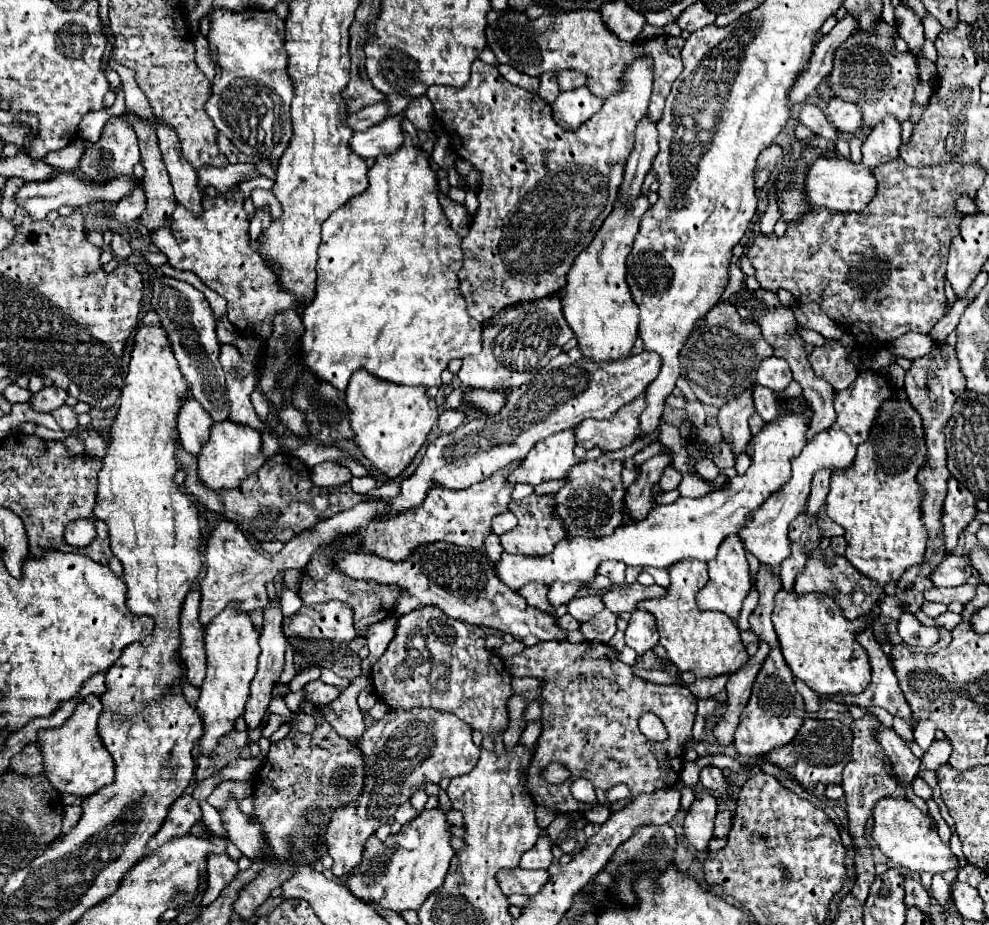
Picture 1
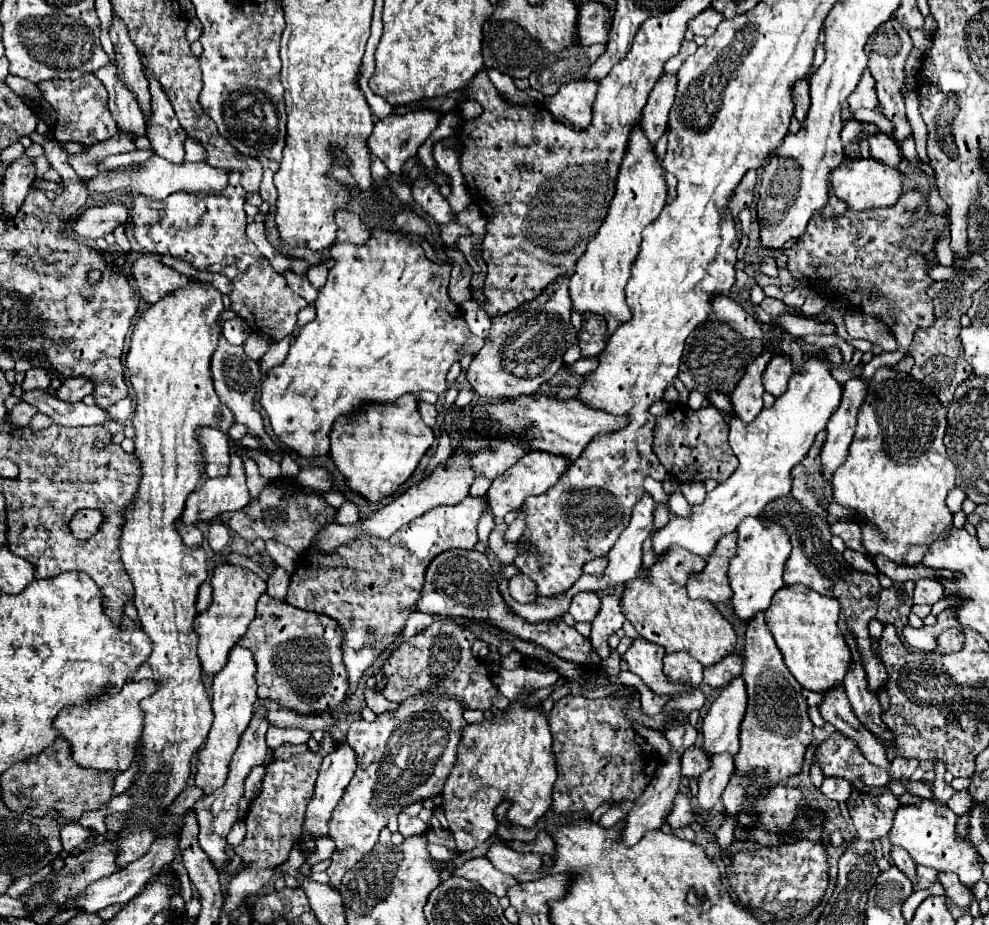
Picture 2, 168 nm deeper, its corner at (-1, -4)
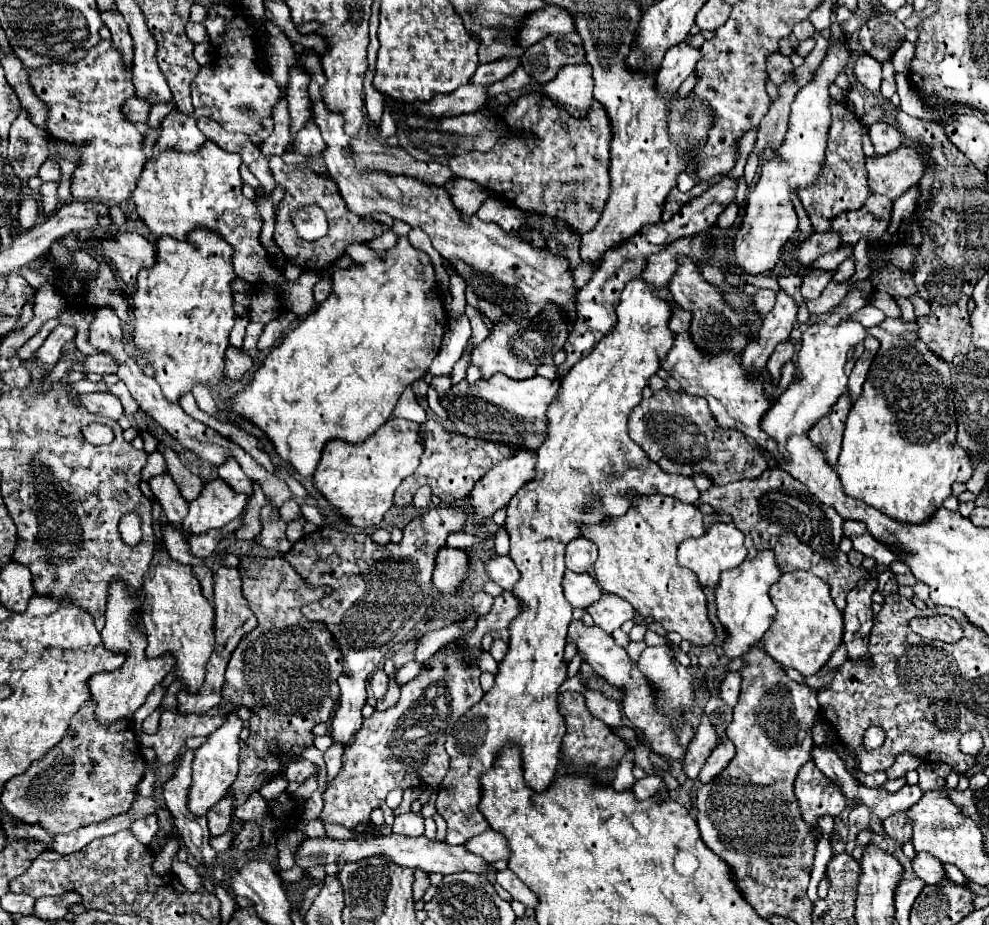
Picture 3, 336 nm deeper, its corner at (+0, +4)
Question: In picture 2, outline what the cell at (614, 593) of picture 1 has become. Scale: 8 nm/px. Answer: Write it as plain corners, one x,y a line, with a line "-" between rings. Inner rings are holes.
604,595
602,607
600,607
596,619
592,621
592,633
590,633
590,641
602,659
608,659
608,655
612,651
608,647
608,637
614,635
622,627
624,621
626,621
626,617
620,611
620,597

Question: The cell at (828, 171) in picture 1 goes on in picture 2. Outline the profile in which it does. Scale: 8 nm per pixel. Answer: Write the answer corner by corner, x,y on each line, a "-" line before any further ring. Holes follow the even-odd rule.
858,159
842,163
830,173
830,187
836,197
844,199
852,211
864,211
872,207
892,207
902,195
902,171
896,167
886,167
874,159

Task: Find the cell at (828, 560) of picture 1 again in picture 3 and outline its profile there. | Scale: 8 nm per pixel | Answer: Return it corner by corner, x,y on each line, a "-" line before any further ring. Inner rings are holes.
771,465
761,477
751,481
741,479
725,487
713,485
701,493
701,501
697,501
695,507
699,503
709,503
719,515
733,515
737,529
741,529
745,535
749,555
755,555
755,549
761,547
775,547
777,563
783,573
803,569
829,583
837,609
845,607
847,593
855,589
861,579
871,577
871,571
865,567
853,567
847,555
839,551
839,539
843,537
841,515
833,511
833,507
825,507
803,483
797,483
797,479
777,465

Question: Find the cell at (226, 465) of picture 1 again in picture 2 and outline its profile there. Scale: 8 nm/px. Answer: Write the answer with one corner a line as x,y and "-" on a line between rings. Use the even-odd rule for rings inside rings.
230,455
230,475
218,479
206,479
204,485
194,491
182,515
184,525
210,523
214,517
226,511
238,511
250,503
250,493
246,487
244,465
238,455

